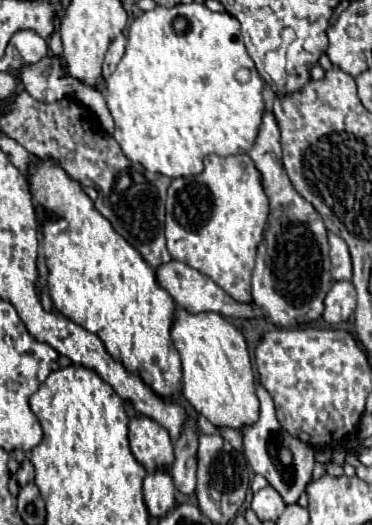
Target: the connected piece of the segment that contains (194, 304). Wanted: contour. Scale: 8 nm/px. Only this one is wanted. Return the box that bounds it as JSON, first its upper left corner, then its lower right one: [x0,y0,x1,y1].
[154,261,262,319]

